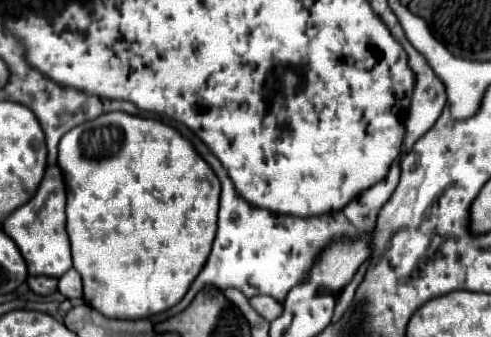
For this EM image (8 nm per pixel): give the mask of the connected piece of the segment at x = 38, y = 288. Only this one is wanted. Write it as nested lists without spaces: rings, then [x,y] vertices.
[[[30,276],[28,286],[32,288],[32,292],[36,292],[40,296],[46,296],[46,294],[52,294],[56,290],[58,280],[50,278],[50,276]]]

